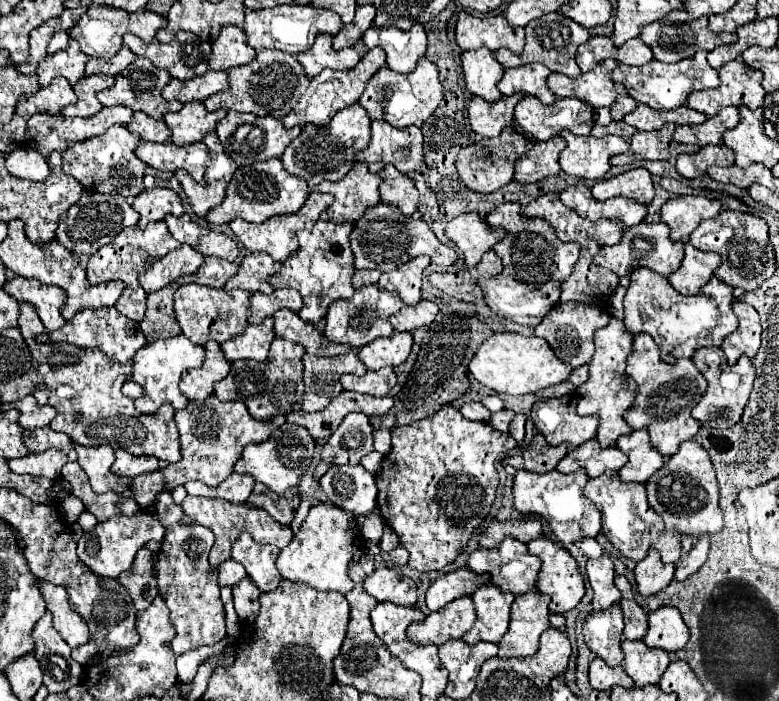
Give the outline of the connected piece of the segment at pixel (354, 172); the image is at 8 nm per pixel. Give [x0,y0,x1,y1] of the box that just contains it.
[317,162,381,224]

